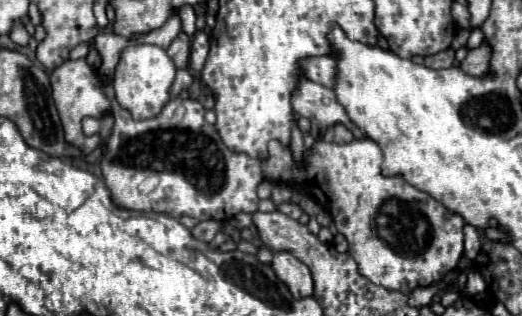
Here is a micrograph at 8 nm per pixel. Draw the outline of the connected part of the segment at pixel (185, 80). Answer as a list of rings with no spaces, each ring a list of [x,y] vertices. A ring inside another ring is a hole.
[[[179,69],[179,71],[177,71],[177,79],[175,79],[173,87],[171,87],[171,95],[179,95],[179,91],[181,91],[181,89],[187,89],[191,83],[193,83],[193,77],[189,75],[189,71]]]

